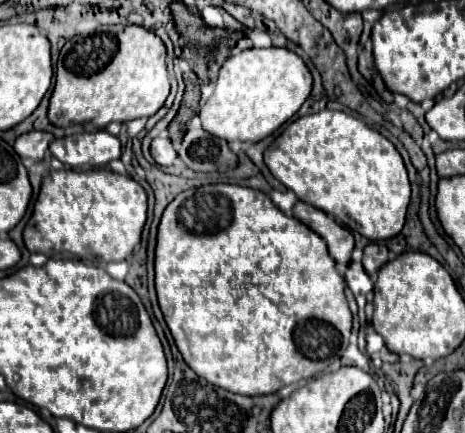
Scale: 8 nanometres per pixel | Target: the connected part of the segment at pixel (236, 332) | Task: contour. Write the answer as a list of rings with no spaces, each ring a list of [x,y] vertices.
[[[216,183],[216,185],[202,185],[196,189],[188,189],[180,193],[164,211],[160,227],[158,227],[158,245],[156,245],[156,293],[158,303],[164,313],[166,325],[176,341],[178,351],[182,353],[188,367],[208,383],[222,387],[232,393],[240,395],[268,395],[280,391],[284,385],[298,383],[300,379],[312,377],[318,369],[326,369],[334,357],[342,357],[344,349],[348,347],[350,329],[352,329],[352,313],[348,309],[348,301],[344,295],[344,279],[336,269],[336,261],[330,257],[326,243],[318,233],[312,233],[310,227],[302,225],[296,217],[284,215],[272,199],[250,187],[240,187],[232,183]]]

